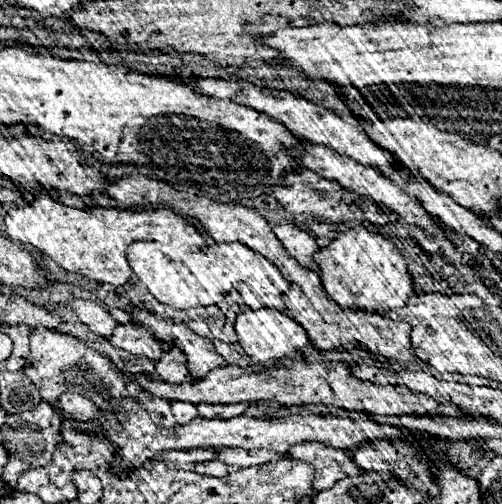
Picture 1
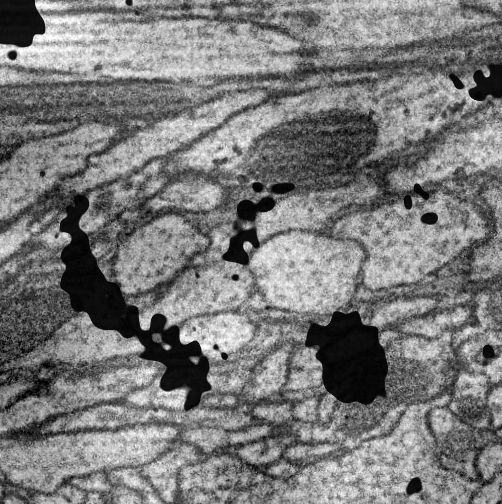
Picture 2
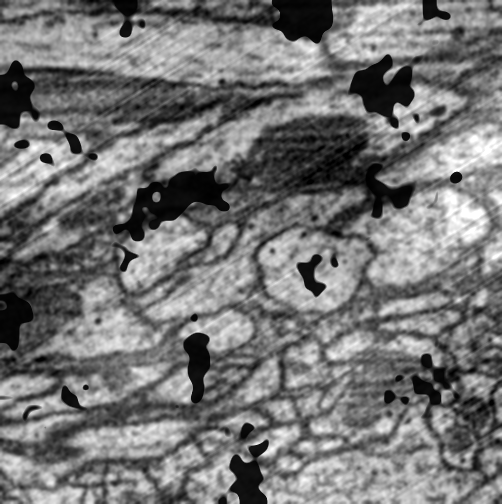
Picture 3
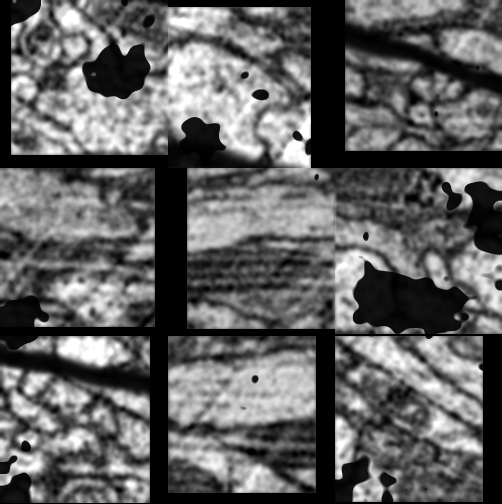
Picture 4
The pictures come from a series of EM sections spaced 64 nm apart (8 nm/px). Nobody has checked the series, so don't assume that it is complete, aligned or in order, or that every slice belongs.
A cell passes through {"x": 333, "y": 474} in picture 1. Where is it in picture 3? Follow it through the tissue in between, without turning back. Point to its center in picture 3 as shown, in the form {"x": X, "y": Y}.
{"x": 169, "y": 473}

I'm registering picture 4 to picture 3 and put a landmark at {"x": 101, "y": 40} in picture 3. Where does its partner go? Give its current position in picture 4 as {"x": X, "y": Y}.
{"x": 248, "y": 214}

